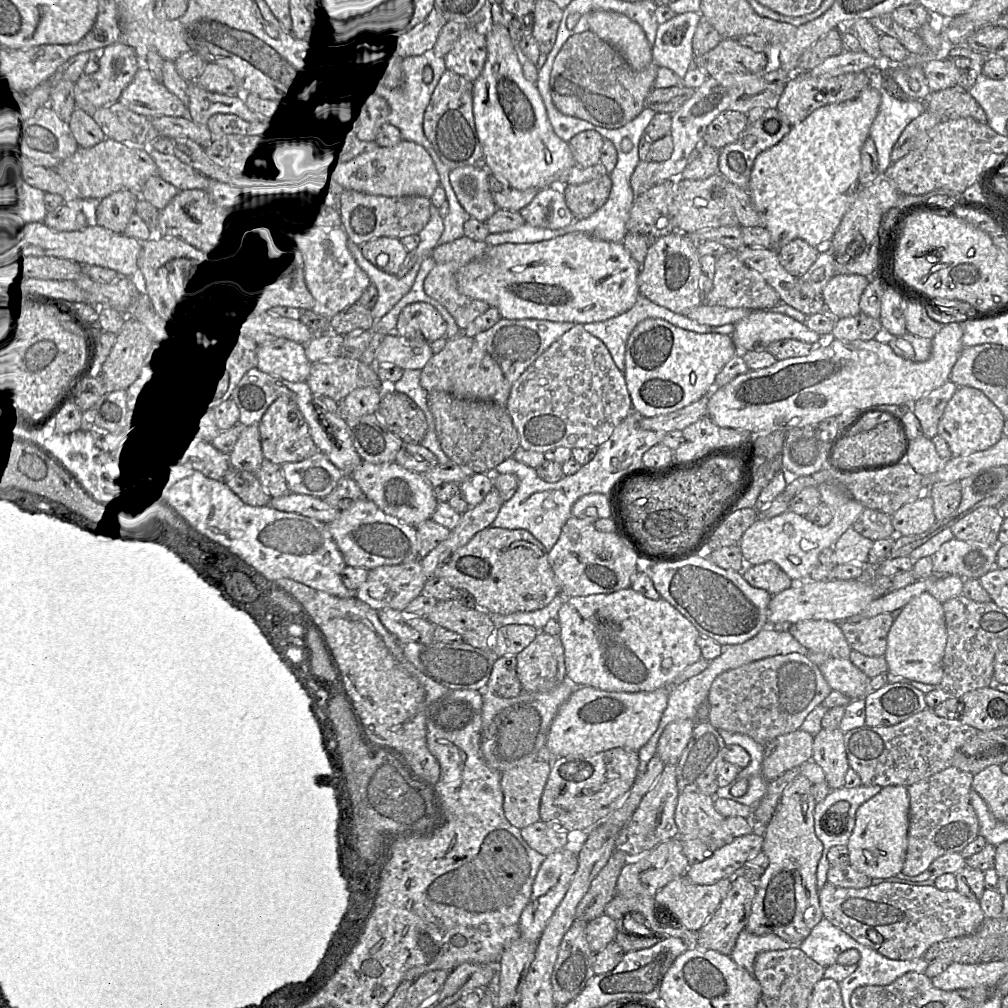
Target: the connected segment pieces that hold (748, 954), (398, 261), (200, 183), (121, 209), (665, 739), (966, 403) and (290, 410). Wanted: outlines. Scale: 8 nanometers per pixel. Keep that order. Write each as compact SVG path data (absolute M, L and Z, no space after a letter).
M744 929L740 932L735 947L729 956L737 965L753 975L754 961L759 953L772 950L784 950L790 946L790 943L775 934L760 936Z
M392 237L373 239L360 248L363 256L373 266L390 275L400 271L409 253L399 239Z
M150 150L150 156L156 163L157 174L179 191L200 189L207 190L211 179L183 163L173 154L164 154Z
M120 190L101 198L94 206L95 224L115 233L123 233L135 212L136 203L136 195L129 190Z
M680 720L667 725L656 748L656 755L665 765L676 765L686 749L695 722L693 720Z
M960 386L944 410L938 434L947 442L952 456L966 456L995 445L1003 437L1004 423L1000 409L982 391Z
M287 396L279 397L269 406L258 423L258 429L264 459L272 463L282 465L298 462L318 452L318 448L311 437L308 423L295 401Z

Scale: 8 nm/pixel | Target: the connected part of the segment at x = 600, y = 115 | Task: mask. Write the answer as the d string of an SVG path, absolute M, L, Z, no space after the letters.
M587 30L570 36L561 47L551 69L549 91L562 114L606 129L618 129L645 108L658 68L652 61L640 71L633 70L615 47Z

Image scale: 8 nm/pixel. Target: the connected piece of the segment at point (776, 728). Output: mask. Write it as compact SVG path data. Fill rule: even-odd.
M790 653L757 660L717 677L708 695L708 722L717 730L745 734L766 745L774 738L801 728L806 716L831 693L832 689L819 667L805 655Z

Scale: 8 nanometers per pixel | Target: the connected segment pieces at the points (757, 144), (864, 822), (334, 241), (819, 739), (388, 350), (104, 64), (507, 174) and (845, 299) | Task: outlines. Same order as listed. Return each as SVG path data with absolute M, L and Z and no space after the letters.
M770 106L754 123L748 124L739 138L720 150L719 173L738 187L748 189L757 156L780 142L792 129L788 118L775 106Z
M890 785L863 803L856 813L856 824L848 841L850 864L871 878L889 878L904 866L908 846L909 795L907 787Z
M317 227L305 236L304 248L307 252L307 286L315 300L313 311L332 318L337 313L358 302L362 293L371 285L368 275L359 267L348 248L348 236L342 227Z
M822 728L813 742L812 760L825 773L825 781L833 789L844 787L849 763L844 746L844 733L839 729Z
M389 333L379 348L376 365L394 364L403 370L421 370L433 355L432 344L422 339L406 339Z
M121 42L104 48L94 60L98 64L98 69L91 75L81 75L73 87L76 108L84 110L89 115L114 105L138 69L147 69L147 59L136 57L134 50Z
M488 23L482 29L486 36L487 57L480 76L472 82L472 99L474 124L485 156L486 169L506 181L508 187L517 190L553 186L561 176L577 165L570 145L554 132L536 83L525 78L509 28Z
M835 274L822 291L826 311L836 319L859 314L860 297L870 282L860 274Z

